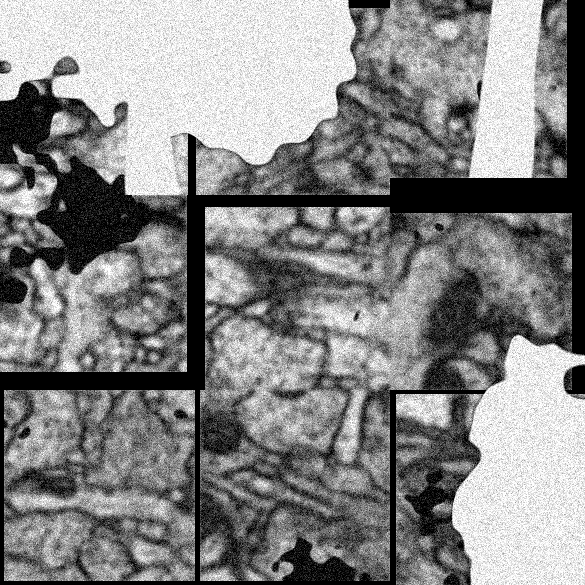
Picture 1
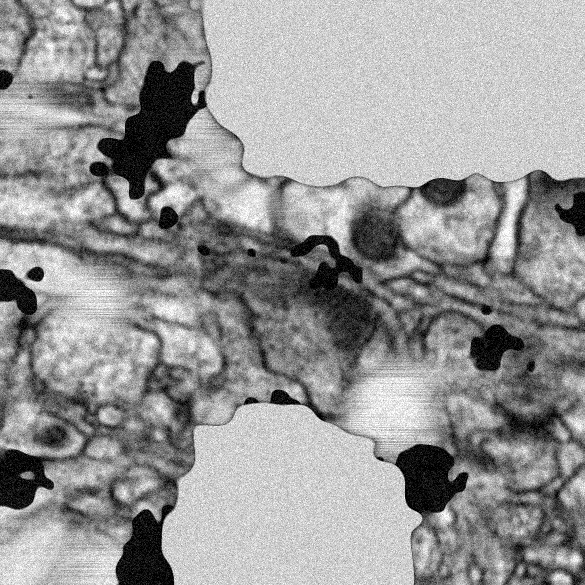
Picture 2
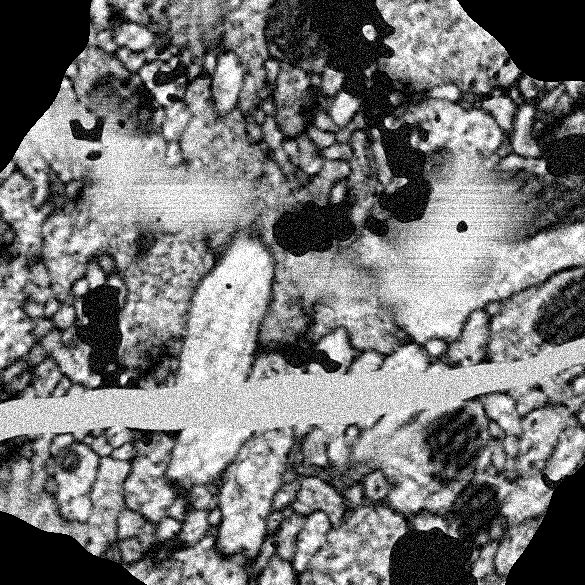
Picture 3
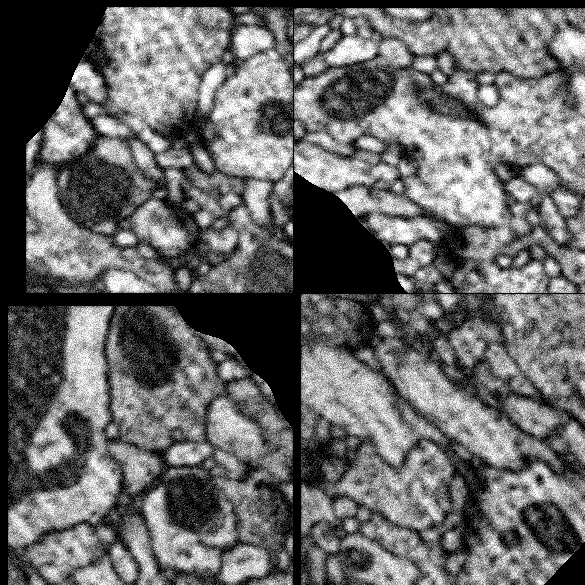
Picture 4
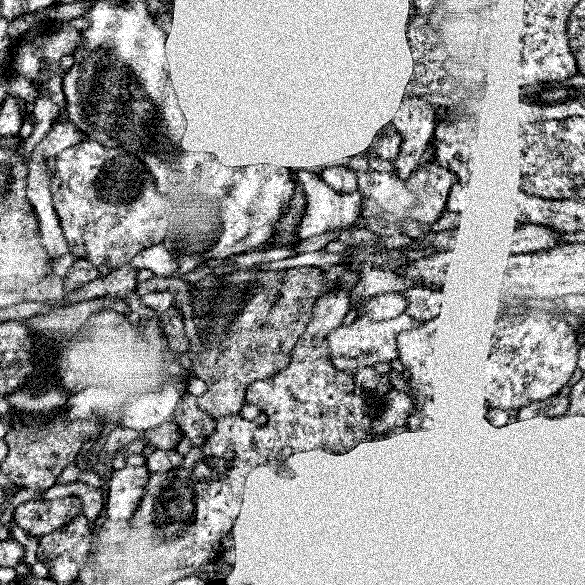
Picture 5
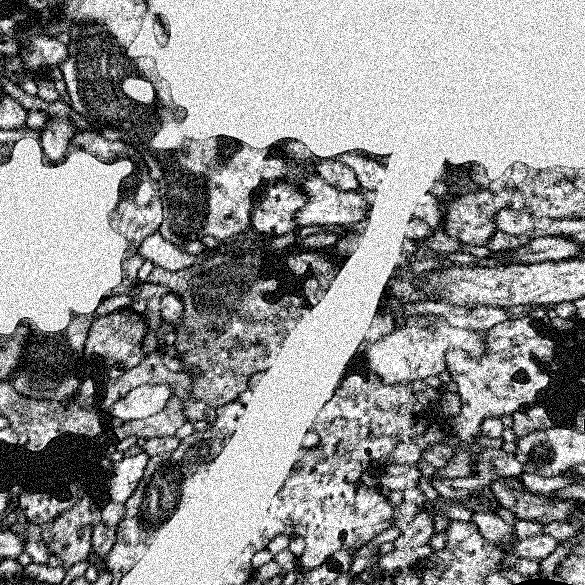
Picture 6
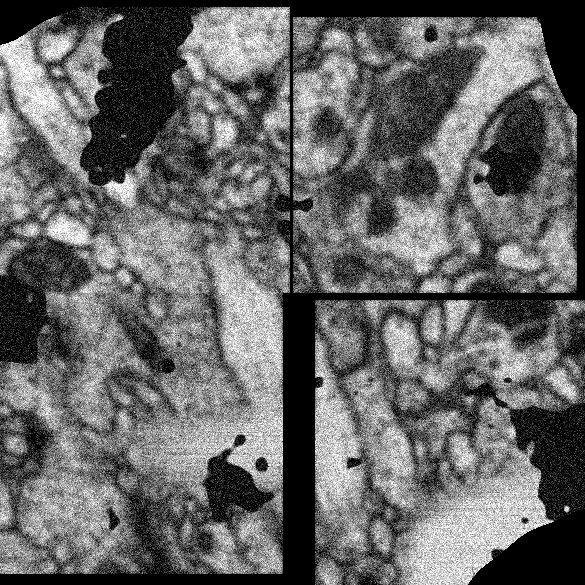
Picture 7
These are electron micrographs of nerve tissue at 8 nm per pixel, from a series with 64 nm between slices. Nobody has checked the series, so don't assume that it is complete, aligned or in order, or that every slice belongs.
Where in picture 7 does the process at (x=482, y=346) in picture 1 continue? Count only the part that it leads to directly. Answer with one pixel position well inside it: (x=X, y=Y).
(x=330, y=36)

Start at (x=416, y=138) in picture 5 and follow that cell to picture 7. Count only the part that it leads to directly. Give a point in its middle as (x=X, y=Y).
(x=565, y=386)

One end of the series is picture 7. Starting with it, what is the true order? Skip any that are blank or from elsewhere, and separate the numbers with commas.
7, 3, 4, 6, 5, 2, 1

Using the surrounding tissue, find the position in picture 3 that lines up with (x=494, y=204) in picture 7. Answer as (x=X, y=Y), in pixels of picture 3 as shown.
(x=519, y=334)

